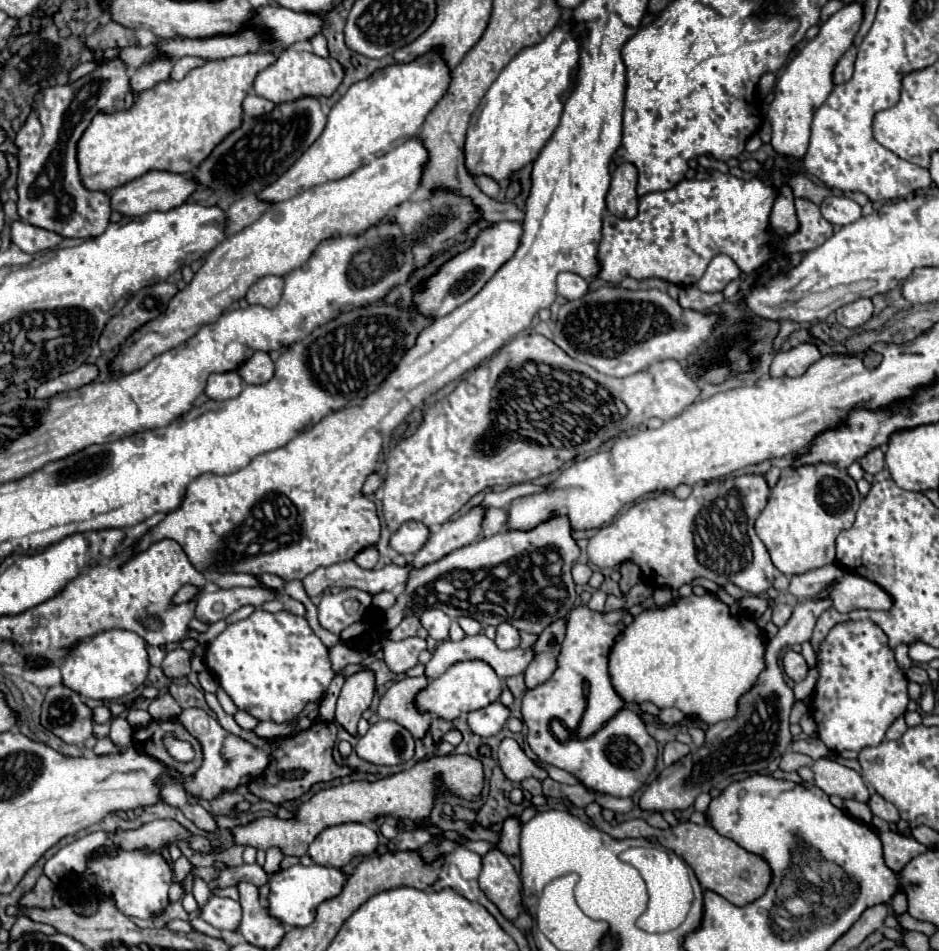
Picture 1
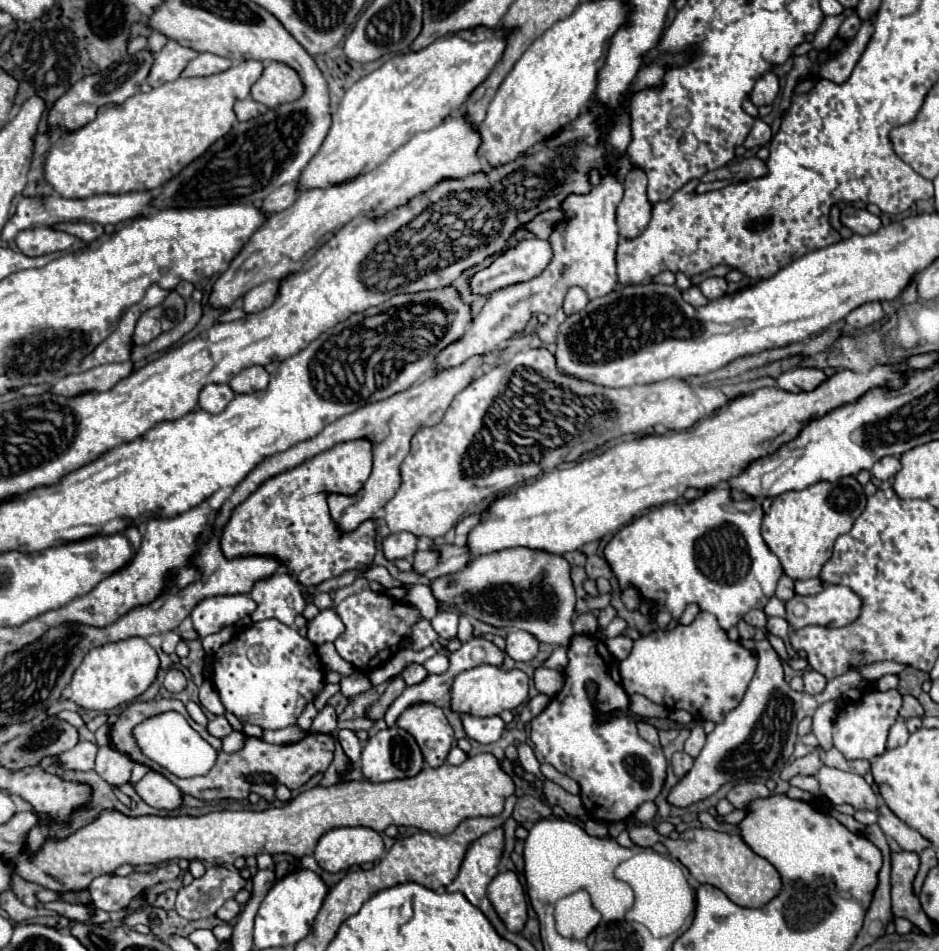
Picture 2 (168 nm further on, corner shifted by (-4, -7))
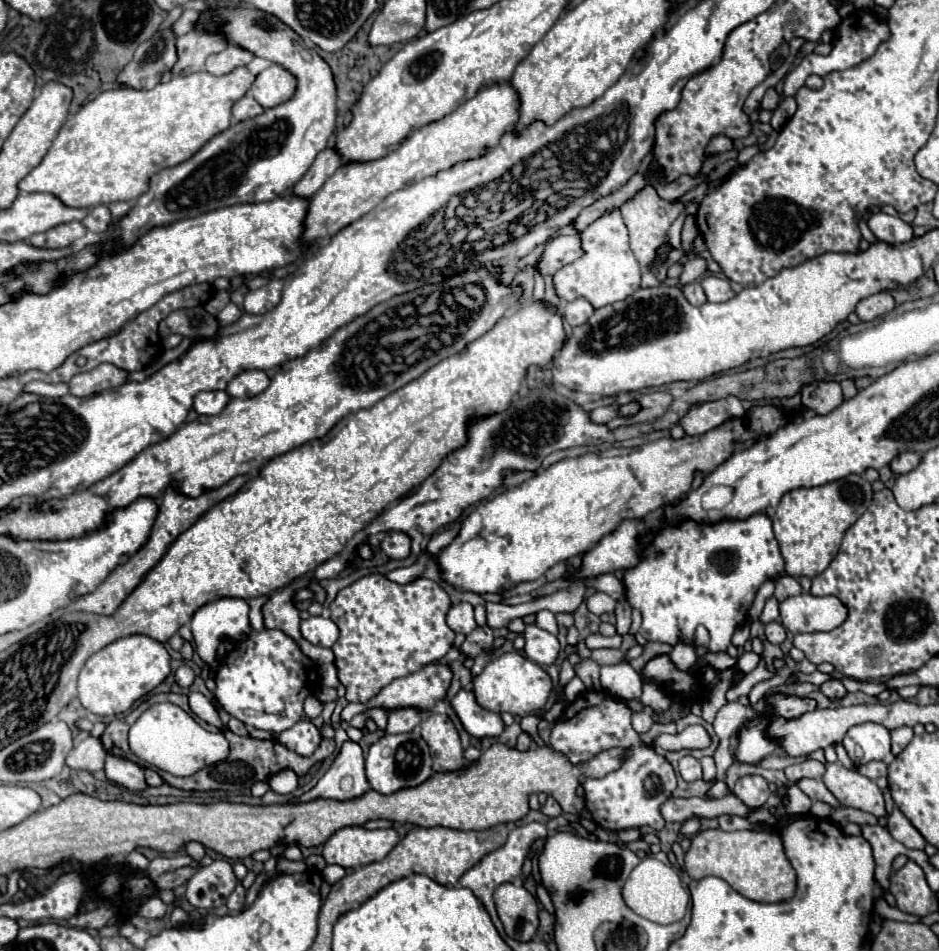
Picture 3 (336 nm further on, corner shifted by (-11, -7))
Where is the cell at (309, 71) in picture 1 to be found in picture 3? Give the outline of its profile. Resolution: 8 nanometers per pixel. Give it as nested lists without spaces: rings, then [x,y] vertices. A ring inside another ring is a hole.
[[[270,65],[262,73],[258,73],[250,87],[254,99],[264,109],[288,101],[294,95],[294,89],[296,89],[296,77],[282,65]]]

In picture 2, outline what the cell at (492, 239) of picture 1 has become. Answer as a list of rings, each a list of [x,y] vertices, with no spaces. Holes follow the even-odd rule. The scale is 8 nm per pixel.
[[[523,239],[515,247],[497,255],[487,269],[477,271],[469,279],[471,291],[475,295],[491,295],[507,285],[529,281],[531,277],[537,277],[549,265],[549,261],[551,247],[547,241]]]

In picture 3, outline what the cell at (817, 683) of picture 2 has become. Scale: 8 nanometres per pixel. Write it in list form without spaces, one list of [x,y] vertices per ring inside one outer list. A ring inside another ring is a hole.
[[[838,679],[826,681],[820,689],[822,689],[822,693],[824,693],[828,699],[842,699],[842,697],[846,697],[846,689],[844,689],[844,685],[842,685]]]

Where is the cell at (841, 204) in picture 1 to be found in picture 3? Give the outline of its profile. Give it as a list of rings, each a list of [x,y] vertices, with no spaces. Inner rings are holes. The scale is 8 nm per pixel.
[[[874,213],[868,219],[868,227],[884,243],[898,245],[898,243],[908,243],[914,239],[914,229],[910,223],[886,213]]]

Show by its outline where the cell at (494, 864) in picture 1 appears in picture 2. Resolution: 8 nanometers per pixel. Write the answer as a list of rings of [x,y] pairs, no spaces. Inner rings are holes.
[[[515,871],[497,873],[487,887],[487,897],[507,929],[519,933],[525,927],[527,899]]]

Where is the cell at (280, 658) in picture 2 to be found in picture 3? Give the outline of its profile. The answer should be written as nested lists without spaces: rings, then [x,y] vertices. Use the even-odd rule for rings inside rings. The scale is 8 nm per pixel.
[[[264,629],[238,643],[222,661],[216,673],[214,695],[232,717],[248,727],[282,733],[304,719],[302,703],[320,687],[318,667],[310,661],[286,633]]]

